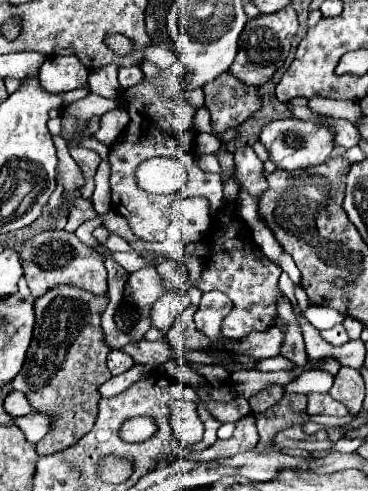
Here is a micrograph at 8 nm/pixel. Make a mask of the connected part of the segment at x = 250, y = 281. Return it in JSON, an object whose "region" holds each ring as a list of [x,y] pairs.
{"region":[[[226,202],[214,214],[210,230],[202,240],[208,244],[208,256],[202,276],[194,282],[194,286],[202,292],[220,290],[234,304],[234,310],[224,318],[222,336],[226,340],[242,340],[250,332],[266,332],[270,326],[274,326],[274,318],[278,314],[278,298],[282,296],[282,292],[278,290],[278,276],[282,268],[266,256],[258,254],[258,248],[250,240],[250,234],[238,216],[236,202]]]}

